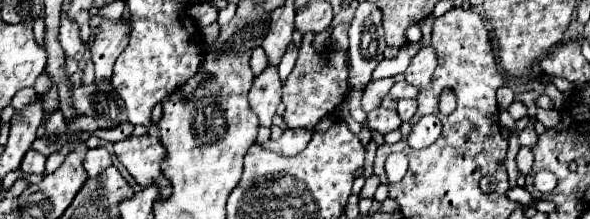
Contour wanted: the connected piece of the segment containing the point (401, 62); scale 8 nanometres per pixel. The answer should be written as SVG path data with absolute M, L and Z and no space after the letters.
M421 43L403 45L403 47L399 49L399 55L397 55L395 59L383 59L383 61L379 63L379 67L373 71L373 77L371 77L371 79L375 81L375 79L379 79L379 77L395 77L395 75L399 75L399 73L405 73L405 69L407 69L409 63L411 63L411 57L415 57L419 49L421 49Z

